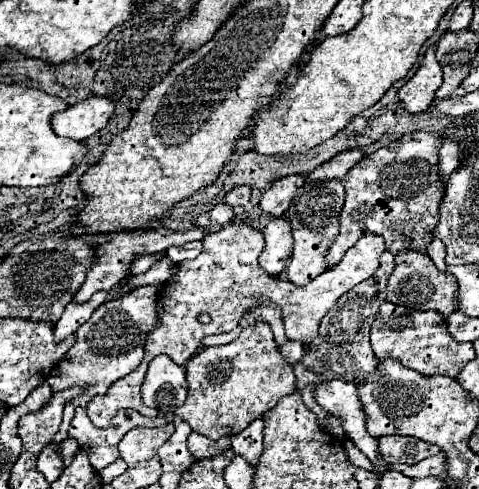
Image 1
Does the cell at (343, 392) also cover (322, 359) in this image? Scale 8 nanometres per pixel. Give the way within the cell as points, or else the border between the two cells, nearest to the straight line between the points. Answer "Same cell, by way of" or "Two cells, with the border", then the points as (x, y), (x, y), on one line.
Two cells, with the border (331, 416), (328, 411), (316, 403), (315, 392), (318, 385), (321, 385), (323, 382), (342, 380), (354, 383), (357, 386)

